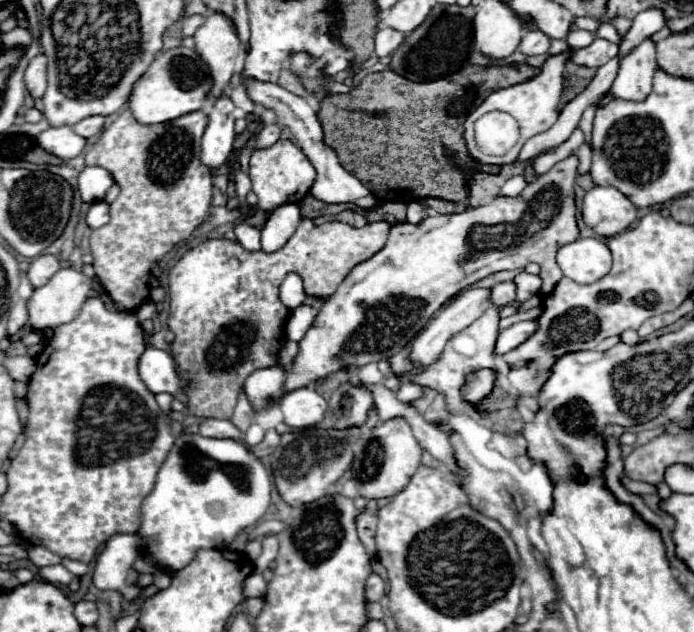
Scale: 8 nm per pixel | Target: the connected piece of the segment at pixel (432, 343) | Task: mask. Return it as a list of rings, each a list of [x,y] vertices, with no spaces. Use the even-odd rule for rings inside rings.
[[[469,287],[469,289],[463,289],[459,295],[455,295],[447,303],[447,307],[441,313],[437,313],[427,323],[427,327],[415,337],[413,351],[411,351],[411,361],[414,367],[408,372],[408,377],[421,372],[421,367],[433,363],[441,355],[441,349],[445,347],[445,341],[449,341],[449,337],[453,337],[453,333],[459,333],[461,329],[465,329],[465,325],[471,325],[489,307],[491,307],[491,289],[487,289],[487,287]]]

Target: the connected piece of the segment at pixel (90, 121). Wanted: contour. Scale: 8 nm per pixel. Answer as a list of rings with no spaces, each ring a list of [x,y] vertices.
[[[87,117],[85,121],[79,121],[73,131],[85,139],[93,137],[93,135],[99,135],[103,131],[103,125],[105,125],[105,117]]]

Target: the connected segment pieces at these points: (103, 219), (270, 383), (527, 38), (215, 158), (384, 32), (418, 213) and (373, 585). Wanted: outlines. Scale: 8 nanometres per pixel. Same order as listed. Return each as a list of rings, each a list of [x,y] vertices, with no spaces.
[[[97,201],[87,213],[87,225],[91,229],[99,229],[105,223],[109,223],[109,205],[105,201]]]
[[[279,363],[273,367],[257,369],[247,377],[245,391],[255,411],[267,411],[271,407],[265,405],[265,397],[277,397],[277,389],[281,389],[281,377],[285,377],[285,371]]]
[[[527,29],[523,33],[519,51],[527,53],[527,55],[541,55],[541,53],[549,51],[549,45],[551,45],[551,39],[543,31],[539,31],[539,29]]]
[[[221,95],[209,113],[209,123],[201,141],[201,163],[207,167],[221,167],[233,151],[233,109],[235,105],[231,99],[227,95]]]
[[[391,27],[379,29],[375,35],[375,55],[379,55],[379,57],[391,55],[403,43],[403,39],[405,39],[405,35],[397,29],[391,29]]]
[[[411,201],[407,205],[407,221],[411,225],[419,225],[423,219],[427,219],[431,215],[431,209],[419,201]]]
[[[373,573],[373,575],[367,579],[365,597],[367,597],[367,601],[379,601],[383,595],[385,595],[385,581],[383,581],[377,573]]]

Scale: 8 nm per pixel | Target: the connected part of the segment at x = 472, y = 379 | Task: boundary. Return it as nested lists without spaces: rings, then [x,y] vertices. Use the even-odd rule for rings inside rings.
[[[483,369],[483,371],[477,371],[477,373],[471,373],[461,389],[461,395],[471,401],[471,403],[477,403],[481,401],[483,397],[487,397],[493,389],[493,381],[495,381],[495,373],[491,369]]]

